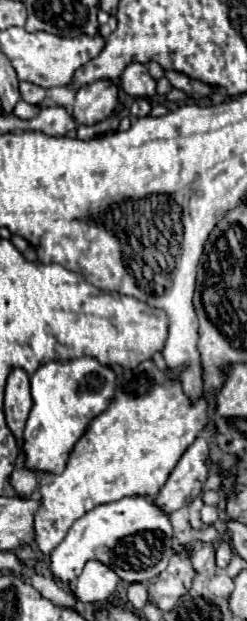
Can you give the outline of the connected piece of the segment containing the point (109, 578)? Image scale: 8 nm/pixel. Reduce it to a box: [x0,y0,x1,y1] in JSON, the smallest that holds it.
[76,562,118,602]

